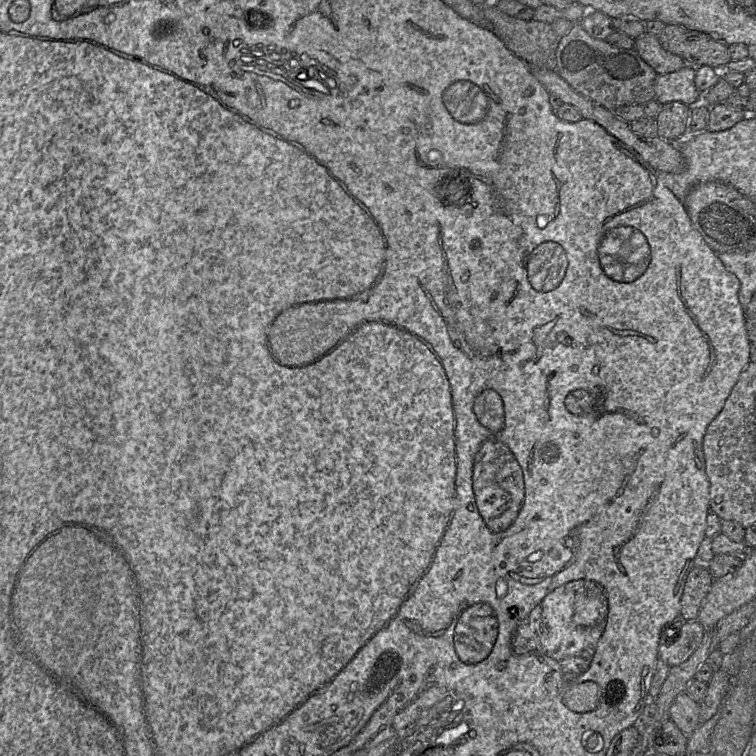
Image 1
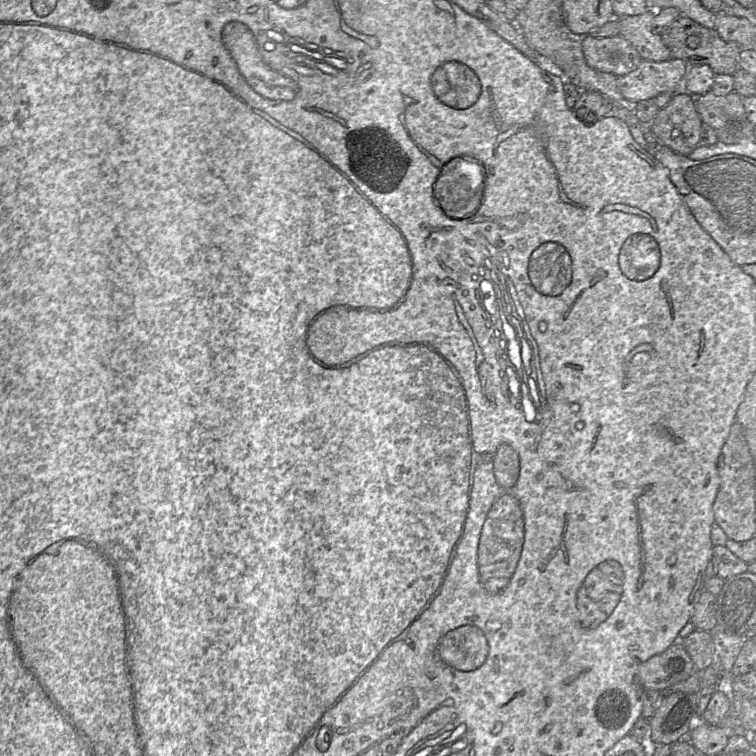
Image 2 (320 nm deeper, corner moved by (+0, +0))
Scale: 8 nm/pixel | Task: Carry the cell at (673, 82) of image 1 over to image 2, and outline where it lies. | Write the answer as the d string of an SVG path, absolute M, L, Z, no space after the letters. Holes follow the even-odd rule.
M675 58L661 62L642 60L635 70L617 77L624 104L634 105L663 92L675 93L683 89L689 67L683 60Z

